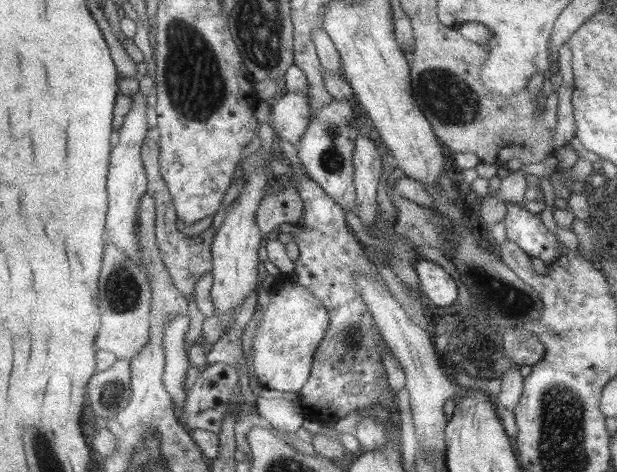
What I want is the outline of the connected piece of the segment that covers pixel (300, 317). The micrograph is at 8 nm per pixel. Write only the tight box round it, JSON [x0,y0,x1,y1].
[250,271,329,392]

